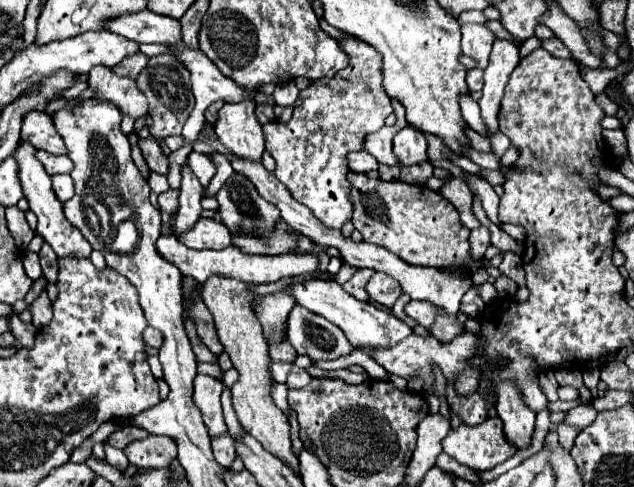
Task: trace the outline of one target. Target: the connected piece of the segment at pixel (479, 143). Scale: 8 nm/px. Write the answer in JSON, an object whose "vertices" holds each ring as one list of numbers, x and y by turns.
{"vertices":[[464,125,464,135,468,137,470,145,476,149,476,151,484,151,484,153,490,153,490,141,484,139,482,135,478,135,470,125]]}

